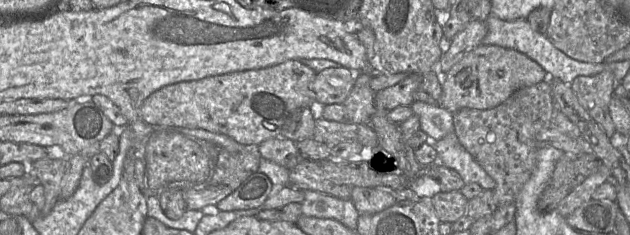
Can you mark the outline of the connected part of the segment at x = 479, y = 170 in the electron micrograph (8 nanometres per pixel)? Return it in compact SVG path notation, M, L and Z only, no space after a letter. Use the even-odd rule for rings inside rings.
M454 132L447 134L439 140L432 140L428 136L428 141L432 142L432 145L437 152L434 164L443 165L447 168L455 170L460 175L465 184L478 183L483 188L483 190L494 190L496 185L495 181L463 148Z

